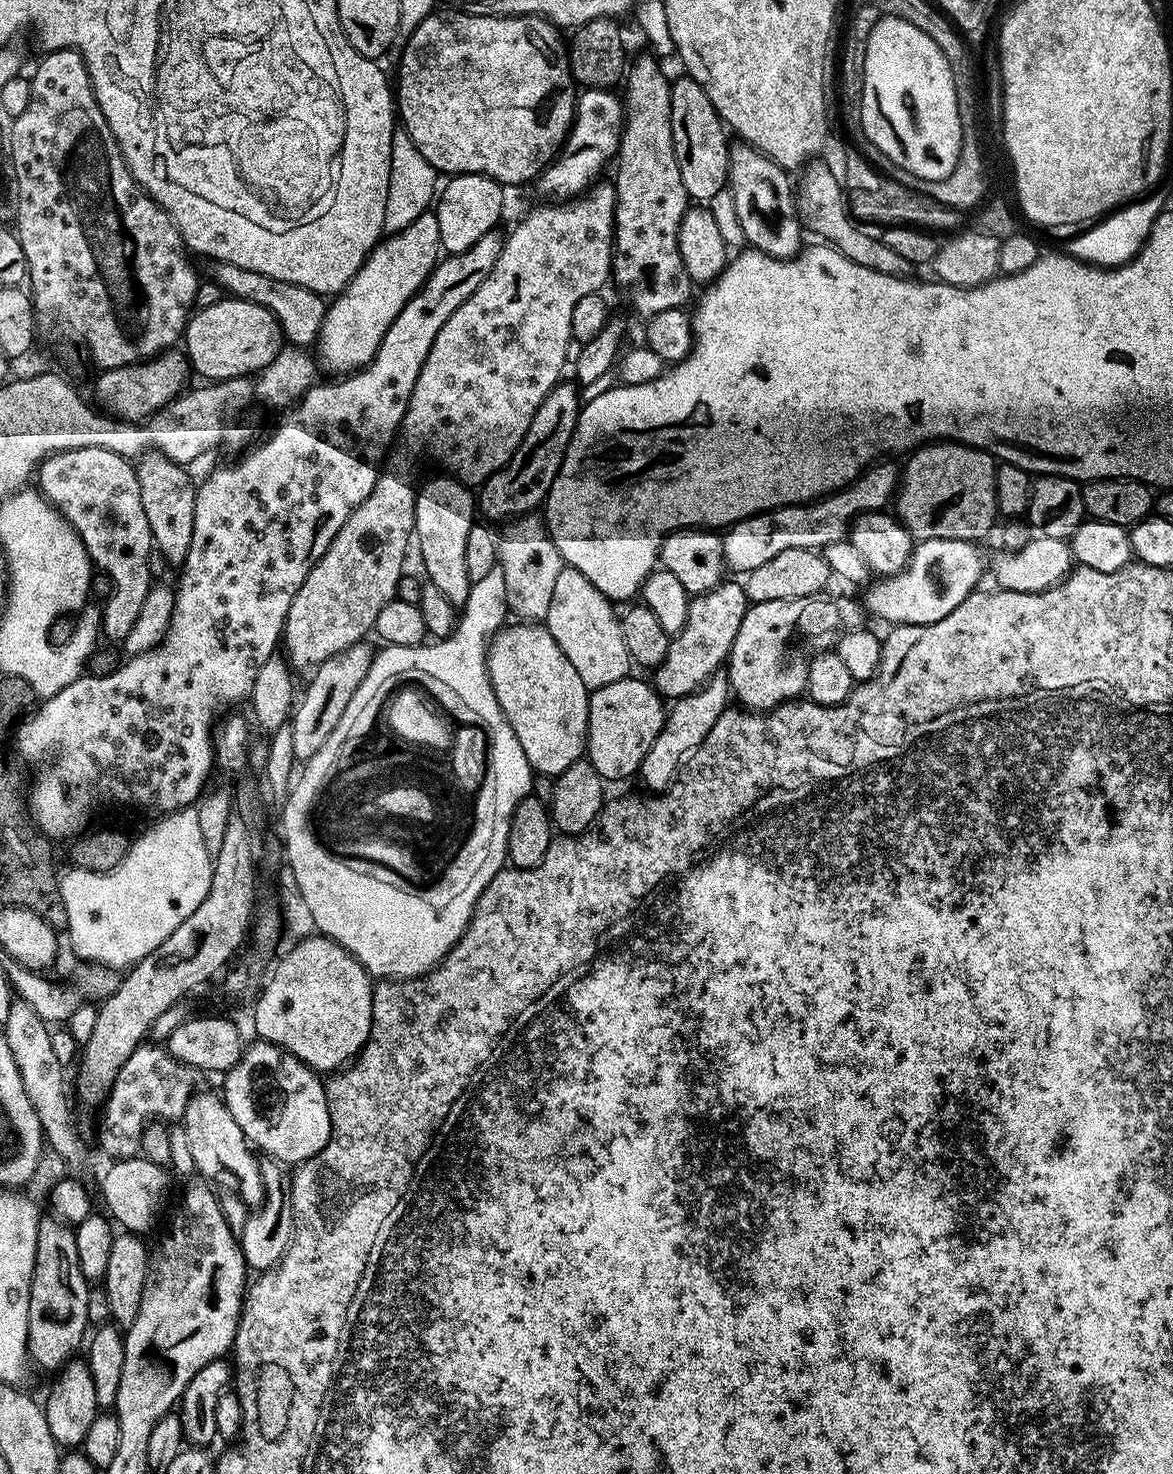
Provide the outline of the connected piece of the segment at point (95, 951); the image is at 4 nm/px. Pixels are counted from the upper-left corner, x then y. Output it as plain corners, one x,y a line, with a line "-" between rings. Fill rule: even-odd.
195,807
183,808
181,811
167,813
160,818
156,824
152,825
148,830
144,831
136,840
135,838
129,843
128,850
122,858
122,862
118,867
106,872
96,872
85,870
83,868
72,866
71,869
59,875
59,896
60,904
64,908
64,930
68,932
68,940
73,952
78,956
79,961
95,964
103,964
107,969
126,970
133,966
136,962
146,957
158,948
202,904
206,893
210,890
210,878
212,877
212,861
213,855
206,848
206,840
204,840
201,831
198,812

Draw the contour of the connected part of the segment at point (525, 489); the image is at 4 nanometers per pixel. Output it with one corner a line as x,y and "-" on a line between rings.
557,382
550,394
542,398
542,406
538,406
510,462
479,485
478,512
485,521
511,522
517,517
535,513
547,501
548,491
554,486
554,478
558,478
558,470
566,458
570,438
578,426
582,407
581,389
575,383
564,383

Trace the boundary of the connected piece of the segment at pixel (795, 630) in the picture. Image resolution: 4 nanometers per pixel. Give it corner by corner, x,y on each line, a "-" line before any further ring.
817,594
793,600
762,602
748,607
742,618
742,626
738,626
738,634
734,634
734,646
726,661
728,687
737,705
754,712
766,712
779,704
797,699
808,687
808,664
812,657
835,649
844,633
853,632
865,623
866,612
859,599
836,596
833,600
827,600
826,597

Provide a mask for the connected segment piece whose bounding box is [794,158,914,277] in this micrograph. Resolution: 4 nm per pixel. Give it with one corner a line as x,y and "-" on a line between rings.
813,158
809,160
799,173
799,176
800,184
798,180
794,188
796,213
799,214
801,225
807,231
809,228
810,231
817,232
820,235
817,237
821,241
827,242
831,247
837,248
846,258
858,262
858,266
866,266
866,270
878,270
878,274
890,274
891,276
911,277
913,275
914,266
910,262
906,262
906,258
902,258
902,254
894,254
894,250
890,250
890,246
886,246
880,241
879,235
873,234
873,236
867,236
860,229
863,227
859,223
854,222
846,203
846,192
840,189
841,181
834,174
830,174
830,166
826,166
823,159

